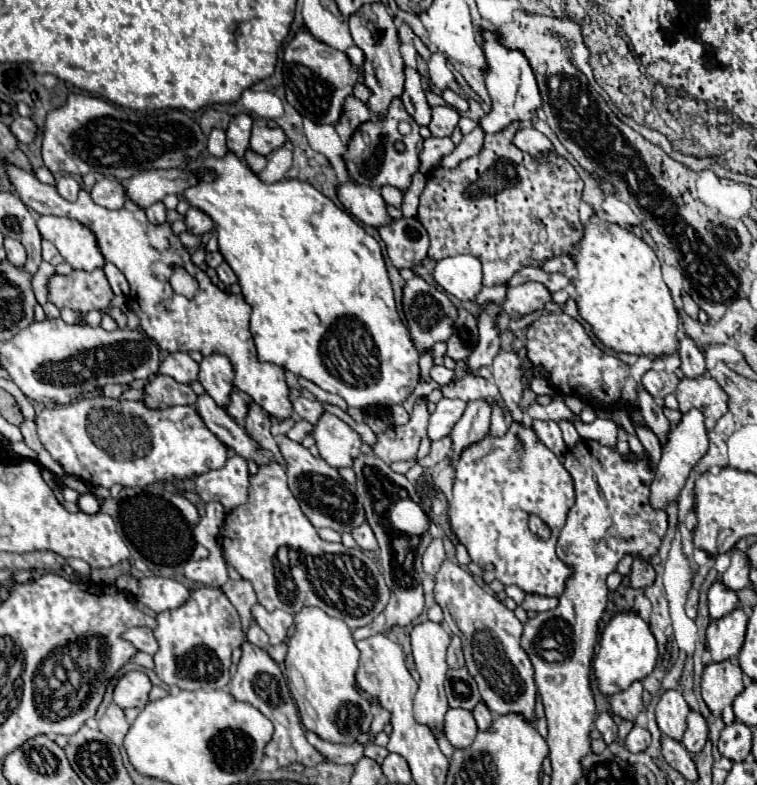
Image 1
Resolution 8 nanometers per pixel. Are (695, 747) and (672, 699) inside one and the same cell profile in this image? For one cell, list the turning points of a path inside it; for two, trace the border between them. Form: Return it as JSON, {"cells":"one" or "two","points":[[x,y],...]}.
{"cells":"two","points":[[681,741],[683,739],[684,733],[687,731],[688,715],[692,711]]}

